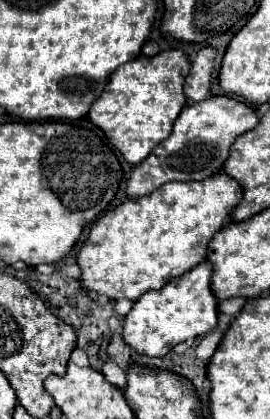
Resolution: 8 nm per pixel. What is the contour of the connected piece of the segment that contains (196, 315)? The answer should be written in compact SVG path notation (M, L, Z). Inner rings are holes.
M201 262L183 276L167 282L161 290L145 292L125 316L123 340L141 354L165 356L175 344L205 336L213 330L217 326L219 304L217 298L213 298L213 290L209 290L209 274L213 274L213 266L209 266L209 262Z

